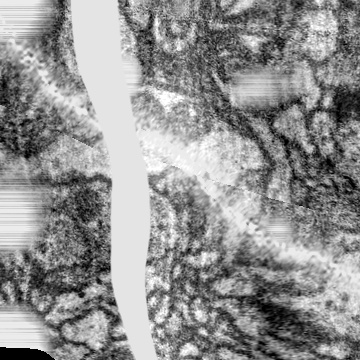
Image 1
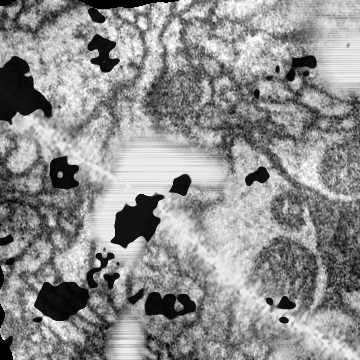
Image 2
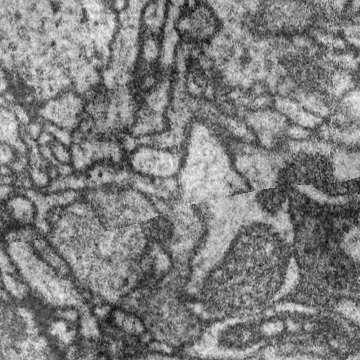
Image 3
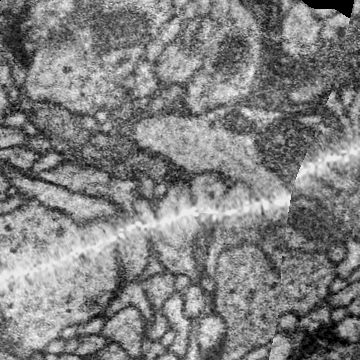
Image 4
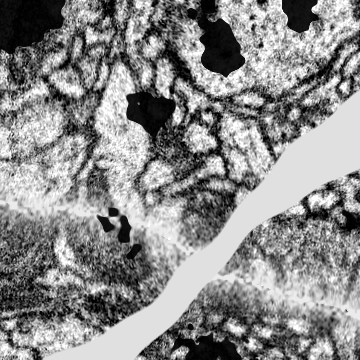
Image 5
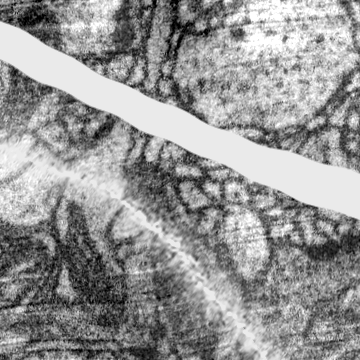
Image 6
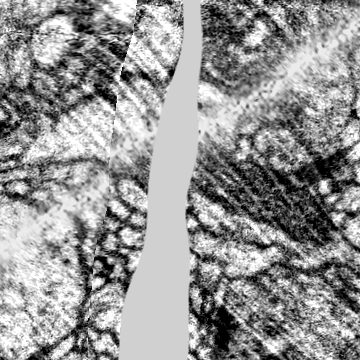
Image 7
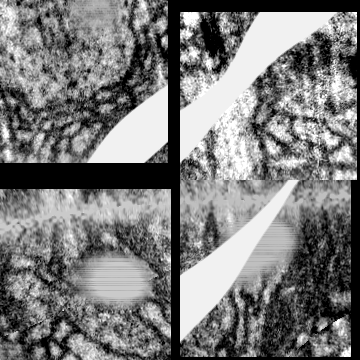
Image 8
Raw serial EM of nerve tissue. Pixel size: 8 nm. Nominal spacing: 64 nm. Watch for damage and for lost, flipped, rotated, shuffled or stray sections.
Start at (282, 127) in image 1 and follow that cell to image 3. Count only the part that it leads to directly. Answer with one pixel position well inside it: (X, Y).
(269, 125)

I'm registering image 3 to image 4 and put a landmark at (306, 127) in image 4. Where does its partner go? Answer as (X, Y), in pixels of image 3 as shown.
(283, 265)

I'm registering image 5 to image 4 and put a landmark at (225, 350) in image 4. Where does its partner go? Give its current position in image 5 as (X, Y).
(357, 237)

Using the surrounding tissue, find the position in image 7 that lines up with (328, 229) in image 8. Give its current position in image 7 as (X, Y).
(244, 181)

